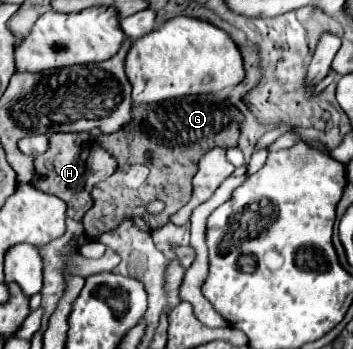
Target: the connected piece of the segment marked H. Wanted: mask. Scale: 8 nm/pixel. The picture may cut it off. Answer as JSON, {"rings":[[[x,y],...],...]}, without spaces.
{"rings":[[[54,133],[48,143],[48,151],[34,159],[34,179],[30,181],[32,187],[40,189],[40,175],[42,175],[42,191],[48,195],[56,195],[68,203],[66,215],[82,221],[84,213],[94,205],[90,191],[100,179],[106,179],[114,173],[116,161],[86,133]]]}

